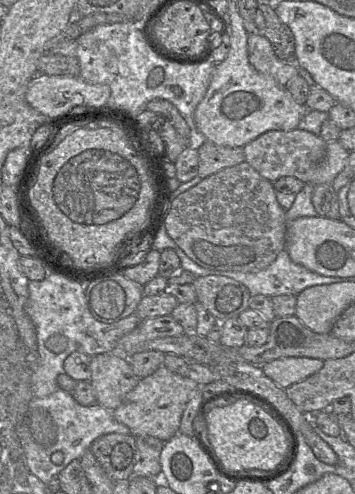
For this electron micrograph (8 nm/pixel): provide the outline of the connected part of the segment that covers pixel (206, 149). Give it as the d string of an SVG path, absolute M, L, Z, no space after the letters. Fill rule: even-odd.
M204 138L202 145L198 148L198 155L197 176L202 179L245 161L243 147L221 146Z

